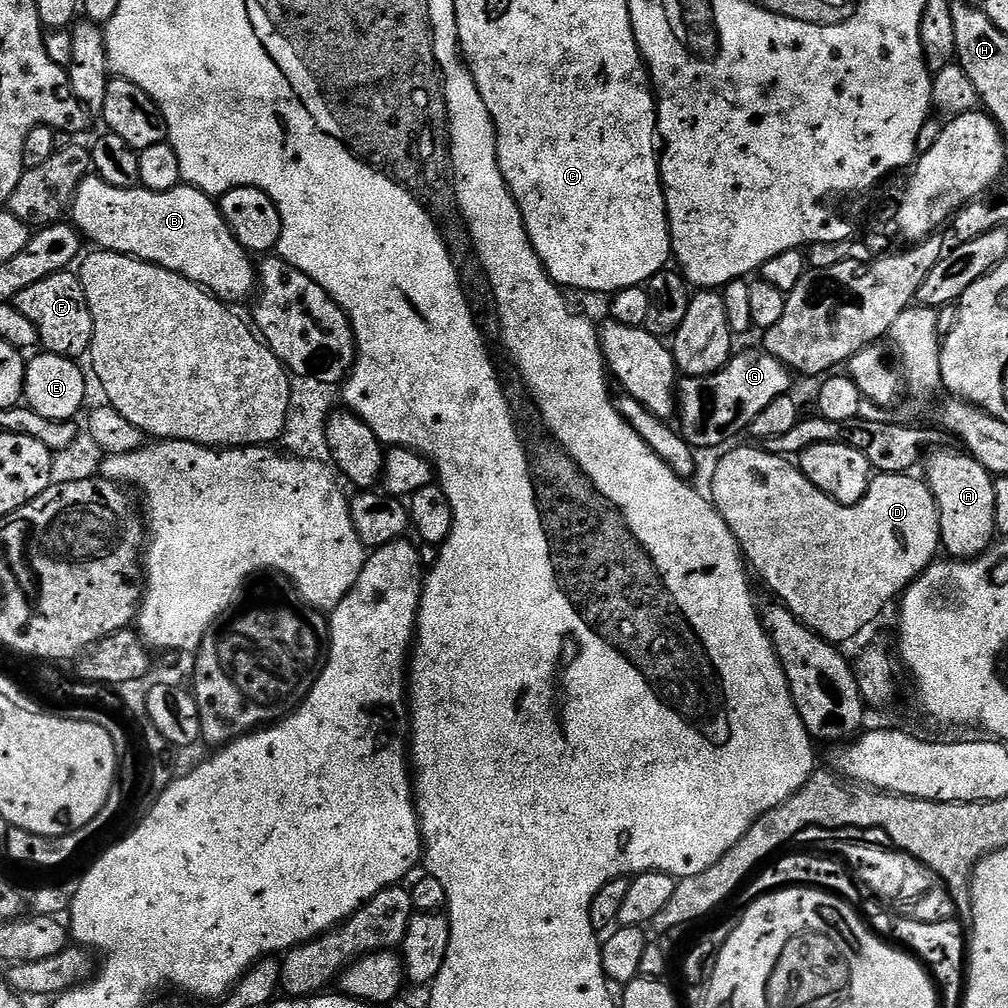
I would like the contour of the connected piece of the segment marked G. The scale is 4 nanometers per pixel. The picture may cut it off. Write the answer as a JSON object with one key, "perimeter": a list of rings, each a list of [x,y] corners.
{"perimeter":[[[737,351],[727,364],[709,376],[684,376],[676,386],[678,431],[687,444],[697,450],[716,448],[732,440],[740,431],[751,429],[754,418],[774,398],[787,396],[793,390],[793,373],[768,352]]]}

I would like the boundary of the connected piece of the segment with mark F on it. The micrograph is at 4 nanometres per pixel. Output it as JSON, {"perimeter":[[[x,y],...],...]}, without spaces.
{"perimeter":[[[75,271],[56,272],[26,286],[26,290],[17,294],[14,303],[19,312],[26,314],[26,318],[34,322],[34,330],[38,330],[40,339],[39,347],[44,352],[80,358],[83,352],[85,355],[91,349],[94,322],[88,309],[86,294],[80,285],[80,277]]]}

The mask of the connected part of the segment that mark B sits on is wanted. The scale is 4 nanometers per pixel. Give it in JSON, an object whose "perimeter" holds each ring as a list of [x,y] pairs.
{"perimeter":[[[89,174],[72,199],[70,223],[87,243],[89,240],[97,249],[132,256],[135,260],[144,260],[147,264],[170,270],[194,282],[204,291],[211,292],[216,299],[223,300],[229,306],[236,306],[239,300],[246,299],[248,295],[249,299],[257,287],[258,268],[253,257],[241,246],[238,238],[234,238],[230,226],[226,226],[219,203],[197,188],[177,186],[165,192],[151,192],[143,186],[119,188],[110,186],[110,182],[102,182],[100,176]]]}

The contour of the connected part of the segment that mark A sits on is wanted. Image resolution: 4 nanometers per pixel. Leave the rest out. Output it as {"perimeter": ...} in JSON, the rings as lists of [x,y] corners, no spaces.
{"perimeter":[[[948,446],[929,451],[923,461],[923,468],[923,479],[928,489],[932,491],[932,497],[938,506],[943,551],[954,560],[971,560],[985,552],[998,536],[994,518],[996,480],[992,473],[967,452],[963,450],[951,452]]]}

